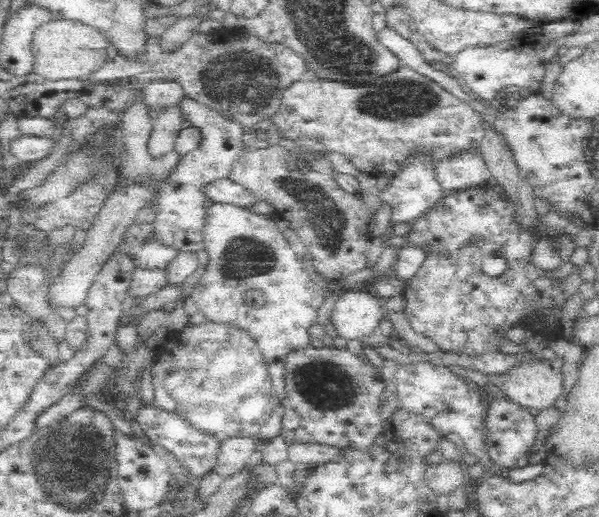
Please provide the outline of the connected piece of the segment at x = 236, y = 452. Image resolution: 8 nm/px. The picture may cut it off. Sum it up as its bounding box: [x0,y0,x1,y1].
[212,437,253,480]

